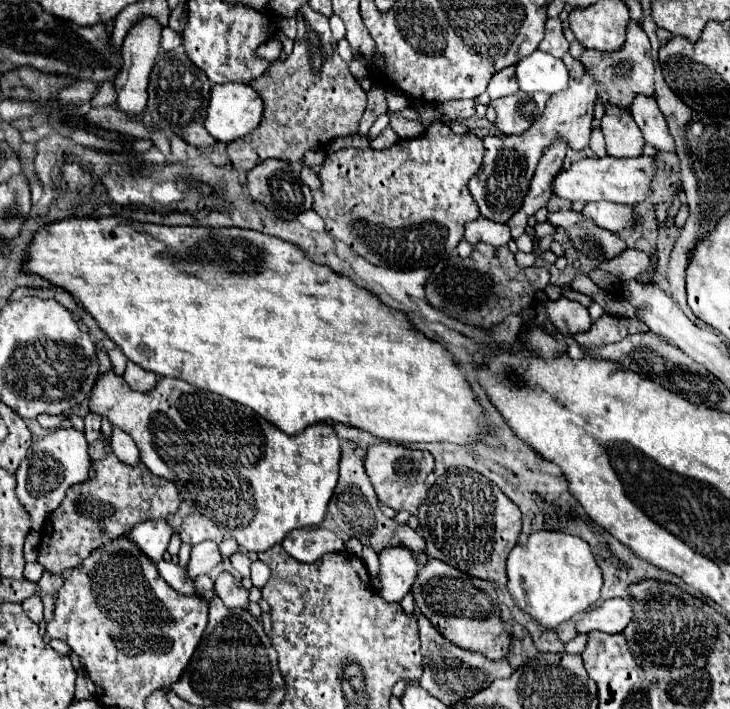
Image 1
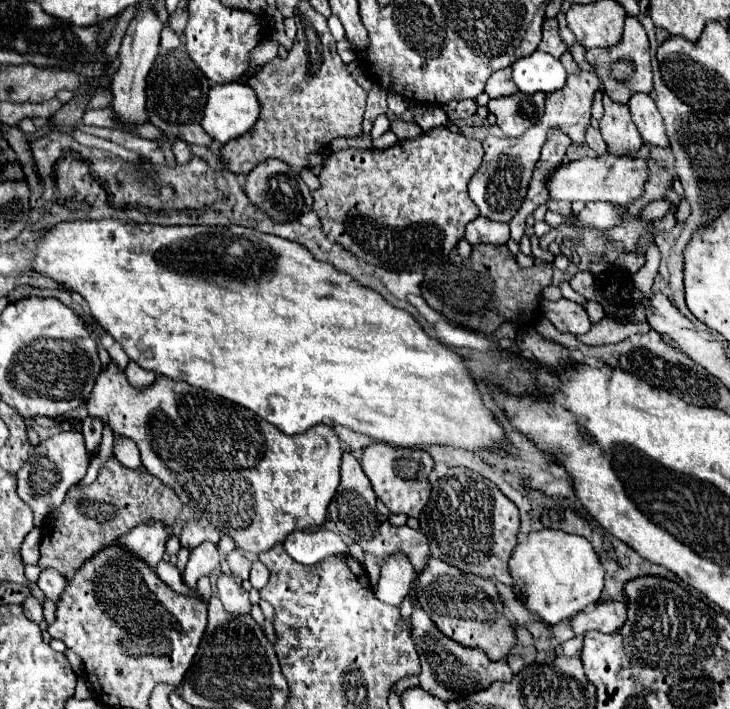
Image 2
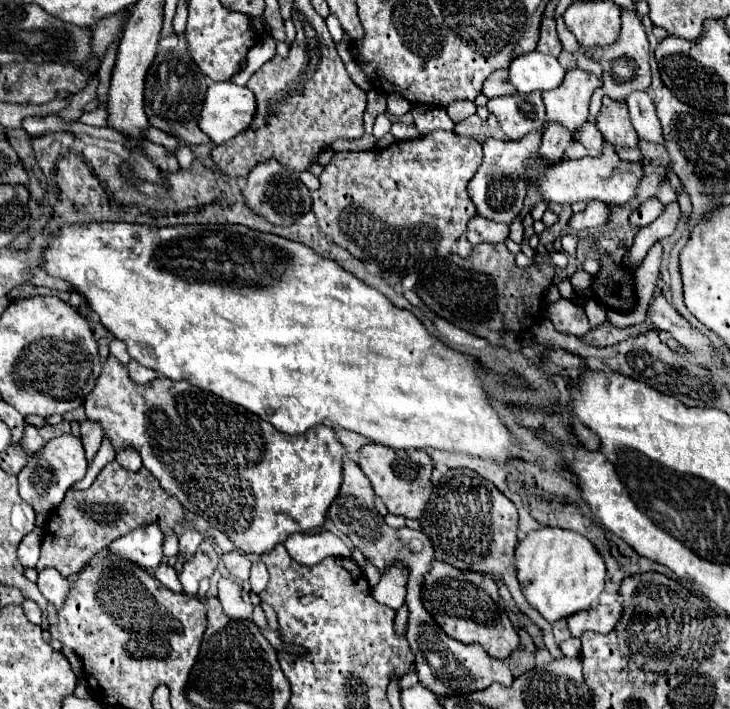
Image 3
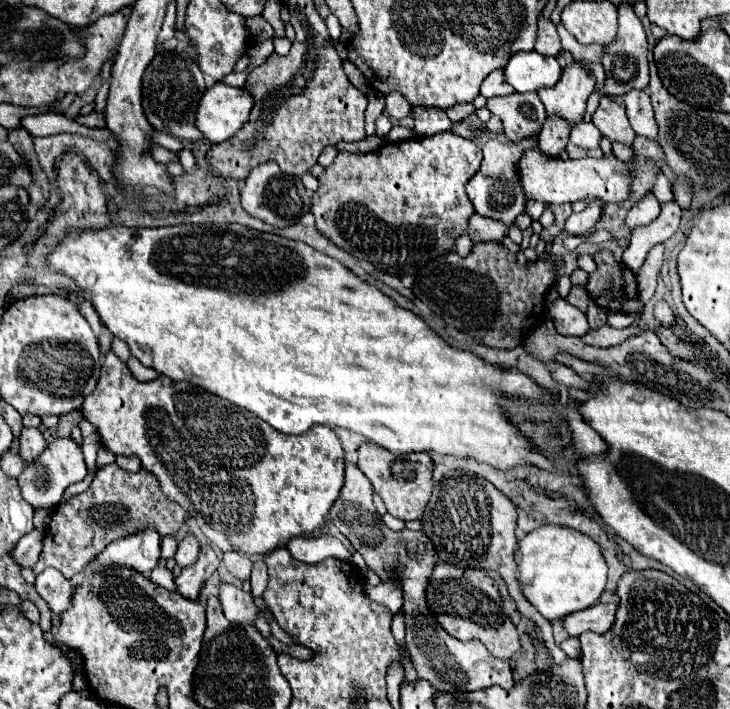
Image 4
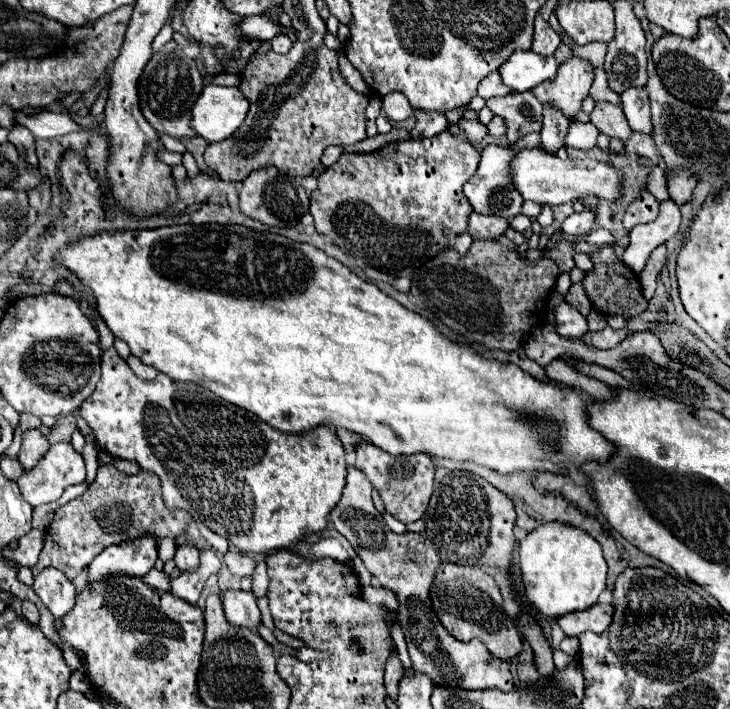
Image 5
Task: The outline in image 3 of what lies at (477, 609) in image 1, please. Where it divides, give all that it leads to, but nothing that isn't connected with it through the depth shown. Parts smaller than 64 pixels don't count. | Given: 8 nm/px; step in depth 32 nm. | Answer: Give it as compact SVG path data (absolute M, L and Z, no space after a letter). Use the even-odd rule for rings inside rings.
M432 560L432 566L422 580L422 604L450 638L462 644L480 644L484 646L488 656L506 660L518 646L518 634L498 600L500 594L492 576L478 572L460 572L458 568L452 568L450 564L444 564L440 560Z

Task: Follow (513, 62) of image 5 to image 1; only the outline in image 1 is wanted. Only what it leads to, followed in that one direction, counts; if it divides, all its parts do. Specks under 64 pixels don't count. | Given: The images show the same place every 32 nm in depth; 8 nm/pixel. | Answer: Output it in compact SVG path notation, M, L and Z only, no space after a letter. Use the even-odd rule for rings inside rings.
M542 50L526 56L516 64L516 80L524 92L558 94L568 88L568 70L560 58L554 58Z

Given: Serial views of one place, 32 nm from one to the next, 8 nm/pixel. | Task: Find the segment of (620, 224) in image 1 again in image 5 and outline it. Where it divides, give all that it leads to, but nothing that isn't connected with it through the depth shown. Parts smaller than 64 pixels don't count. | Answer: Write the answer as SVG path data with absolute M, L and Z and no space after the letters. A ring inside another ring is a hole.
M584 210L580 214L572 214L564 220L564 226L562 230L568 234L568 236L584 236L590 232L590 228L594 226L594 220L596 220L596 212L594 210Z

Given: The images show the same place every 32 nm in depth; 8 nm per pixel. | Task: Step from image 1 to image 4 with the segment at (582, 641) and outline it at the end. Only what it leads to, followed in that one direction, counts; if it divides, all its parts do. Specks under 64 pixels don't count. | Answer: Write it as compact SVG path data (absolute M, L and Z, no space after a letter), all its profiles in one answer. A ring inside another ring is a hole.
M568 638L568 640L564 640L564 642L560 644L560 648L562 648L562 652L564 652L566 656L570 656L570 658L580 656L580 640L578 640L578 638Z

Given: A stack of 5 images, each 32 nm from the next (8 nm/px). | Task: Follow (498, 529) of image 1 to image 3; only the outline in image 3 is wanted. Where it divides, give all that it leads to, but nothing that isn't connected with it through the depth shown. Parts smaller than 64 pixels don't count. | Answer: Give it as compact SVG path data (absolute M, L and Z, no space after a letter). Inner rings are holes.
M468 468L448 470L436 484L434 492L420 518L422 532L432 540L434 556L448 562L460 570L472 570L480 574L494 574L502 578L517 605L543 632L546 647L554 660L563 657L555 643L552 624L534 610L522 593L522 588L512 568L512 552L516 548L518 530L518 510L516 506L488 480Z

